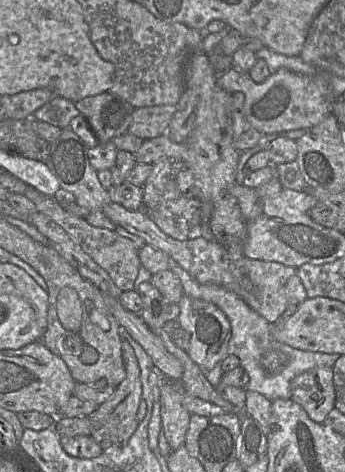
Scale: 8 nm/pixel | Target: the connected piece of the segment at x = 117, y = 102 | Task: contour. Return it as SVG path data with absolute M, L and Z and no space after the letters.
M109 91L78 100L75 105L88 120L99 143L111 141L128 132L135 109L129 102Z

